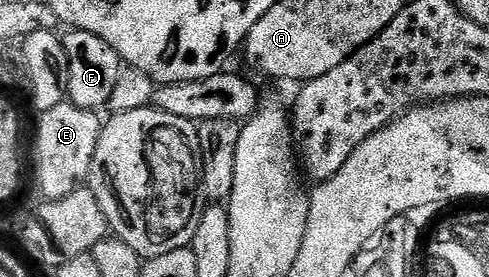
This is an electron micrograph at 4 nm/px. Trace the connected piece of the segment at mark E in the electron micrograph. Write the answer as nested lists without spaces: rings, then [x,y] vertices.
[[[64,102],[38,117],[39,129],[35,132],[35,176],[39,179],[39,188],[46,199],[65,198],[65,194],[76,192],[90,177],[93,154],[97,154],[97,142],[104,125],[99,116],[98,111]]]

